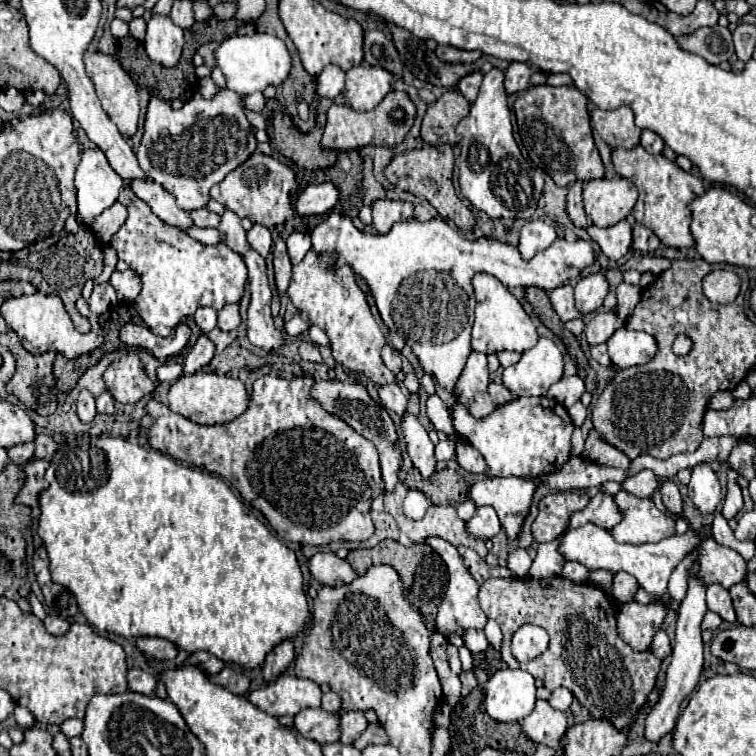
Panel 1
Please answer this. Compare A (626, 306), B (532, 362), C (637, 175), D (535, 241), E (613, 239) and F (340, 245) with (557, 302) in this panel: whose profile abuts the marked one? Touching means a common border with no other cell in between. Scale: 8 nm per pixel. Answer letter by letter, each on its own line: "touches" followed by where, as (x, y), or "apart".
A: apart
B: apart
C: apart
D: apart
E: apart
F: touches (558, 286)

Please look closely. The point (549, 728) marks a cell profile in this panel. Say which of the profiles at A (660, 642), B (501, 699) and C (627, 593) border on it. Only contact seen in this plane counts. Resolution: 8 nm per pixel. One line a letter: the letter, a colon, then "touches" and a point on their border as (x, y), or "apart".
A: apart
B: touches (530, 712)
C: apart

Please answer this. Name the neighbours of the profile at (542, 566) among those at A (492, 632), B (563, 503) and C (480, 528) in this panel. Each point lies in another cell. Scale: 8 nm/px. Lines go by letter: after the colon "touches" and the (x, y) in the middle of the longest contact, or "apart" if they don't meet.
A: apart
B: touches (548, 541)
C: apart

